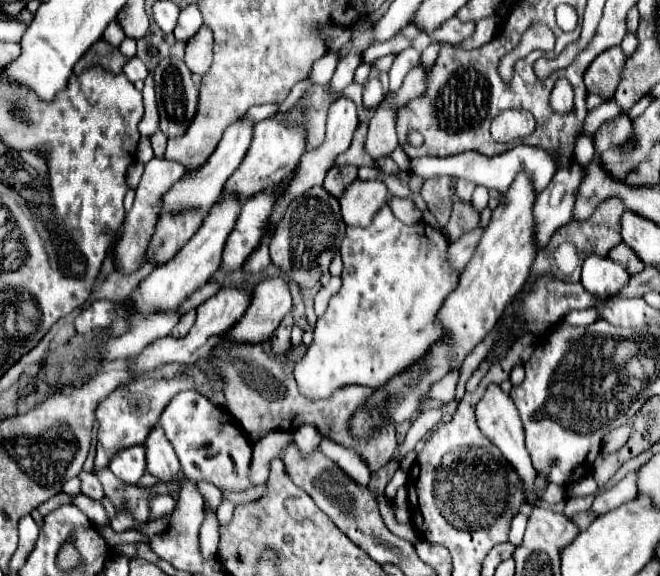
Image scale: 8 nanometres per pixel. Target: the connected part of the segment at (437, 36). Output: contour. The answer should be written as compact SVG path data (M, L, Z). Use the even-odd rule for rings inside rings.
M451 17L441 27L437 27L429 37L431 41L447 41L447 43L461 43L473 35L475 23L463 23L457 17Z

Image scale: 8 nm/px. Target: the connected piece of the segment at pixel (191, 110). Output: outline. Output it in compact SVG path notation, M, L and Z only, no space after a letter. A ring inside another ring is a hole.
M165 57L155 67L155 91L161 131L169 137L183 135L197 109L197 87L191 71L177 57Z

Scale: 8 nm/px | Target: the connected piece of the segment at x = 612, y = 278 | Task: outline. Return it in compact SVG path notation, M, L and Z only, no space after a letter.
M589 255L583 263L581 283L587 291L593 291L599 297L617 295L629 279L631 275L627 273L627 269L609 257Z

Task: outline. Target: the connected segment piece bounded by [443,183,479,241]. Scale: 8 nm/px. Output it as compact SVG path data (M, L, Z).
M451 183L451 199L453 199L453 213L443 233L449 237L449 241L457 241L463 233L473 231L479 225L479 211L471 203L465 203L455 195L453 183Z

